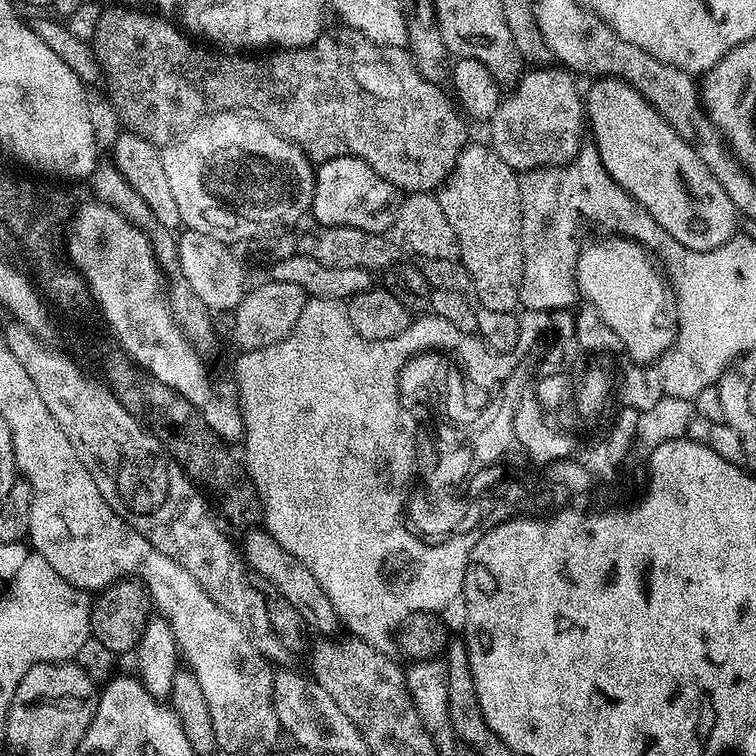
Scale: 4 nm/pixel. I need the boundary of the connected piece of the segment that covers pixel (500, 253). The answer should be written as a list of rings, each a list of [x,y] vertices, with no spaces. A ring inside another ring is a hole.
[[[469,142],[457,153],[456,163],[438,189],[438,199],[442,206],[442,214],[446,214],[450,226],[454,226],[456,237],[460,240],[458,260],[472,279],[475,303],[486,306],[490,310],[513,311],[520,304],[520,287],[524,269],[520,176],[517,169],[502,162],[502,158],[487,143]]]

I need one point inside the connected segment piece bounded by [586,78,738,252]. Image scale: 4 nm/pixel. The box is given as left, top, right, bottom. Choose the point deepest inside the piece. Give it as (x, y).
(650, 160)

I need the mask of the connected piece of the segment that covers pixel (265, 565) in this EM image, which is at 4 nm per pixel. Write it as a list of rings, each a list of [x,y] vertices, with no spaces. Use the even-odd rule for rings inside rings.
[[[261,530],[261,532],[246,533],[244,548],[242,544],[242,555],[245,565],[253,573],[256,571],[265,580],[265,585],[279,590],[296,607],[298,614],[302,614],[305,625],[311,626],[313,629],[318,628],[322,634],[331,633],[328,631],[335,625],[337,626],[336,611],[330,598],[326,598],[322,586],[318,586],[318,578],[314,578],[314,574],[310,574],[310,570],[306,570],[306,566],[302,566],[302,562],[298,562],[298,558],[291,556],[272,536],[271,532]]]

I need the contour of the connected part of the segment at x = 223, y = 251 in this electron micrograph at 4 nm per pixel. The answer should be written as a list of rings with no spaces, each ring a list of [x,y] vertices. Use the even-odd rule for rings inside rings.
[[[184,228],[179,233],[176,245],[184,281],[188,284],[189,290],[203,302],[209,313],[228,314],[236,309],[238,302],[244,297],[246,283],[244,284],[244,270],[240,266],[240,260],[232,253],[235,251],[218,238],[193,228]]]

